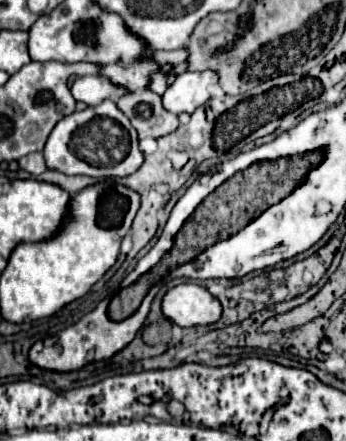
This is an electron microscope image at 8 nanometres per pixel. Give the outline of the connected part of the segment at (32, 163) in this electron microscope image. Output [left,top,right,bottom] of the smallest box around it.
[19,152,47,176]

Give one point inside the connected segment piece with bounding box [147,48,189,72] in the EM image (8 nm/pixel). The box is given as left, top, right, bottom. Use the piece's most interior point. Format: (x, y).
(178, 57)

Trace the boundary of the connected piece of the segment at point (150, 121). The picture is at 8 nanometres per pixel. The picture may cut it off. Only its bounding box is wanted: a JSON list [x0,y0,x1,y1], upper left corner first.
[117,90,179,138]

